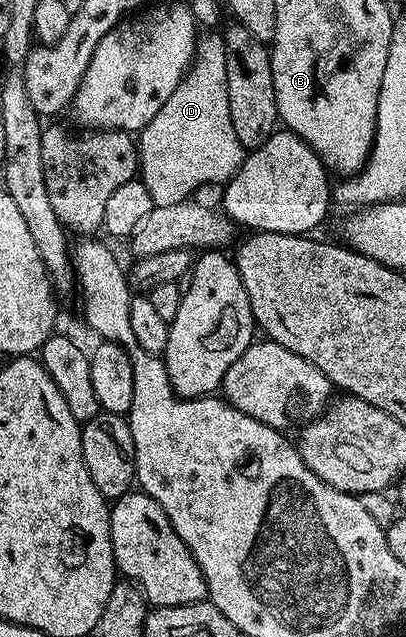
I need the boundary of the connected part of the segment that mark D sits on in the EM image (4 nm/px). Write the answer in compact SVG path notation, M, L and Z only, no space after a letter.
M219 30L208 31L196 40L196 58L184 79L170 93L166 105L154 113L154 121L147 123L138 135L138 178L150 189L150 197L157 207L178 205L191 200L200 185L206 182L227 183L240 168L246 152L230 125L230 101L226 93L226 53L224 37Z

